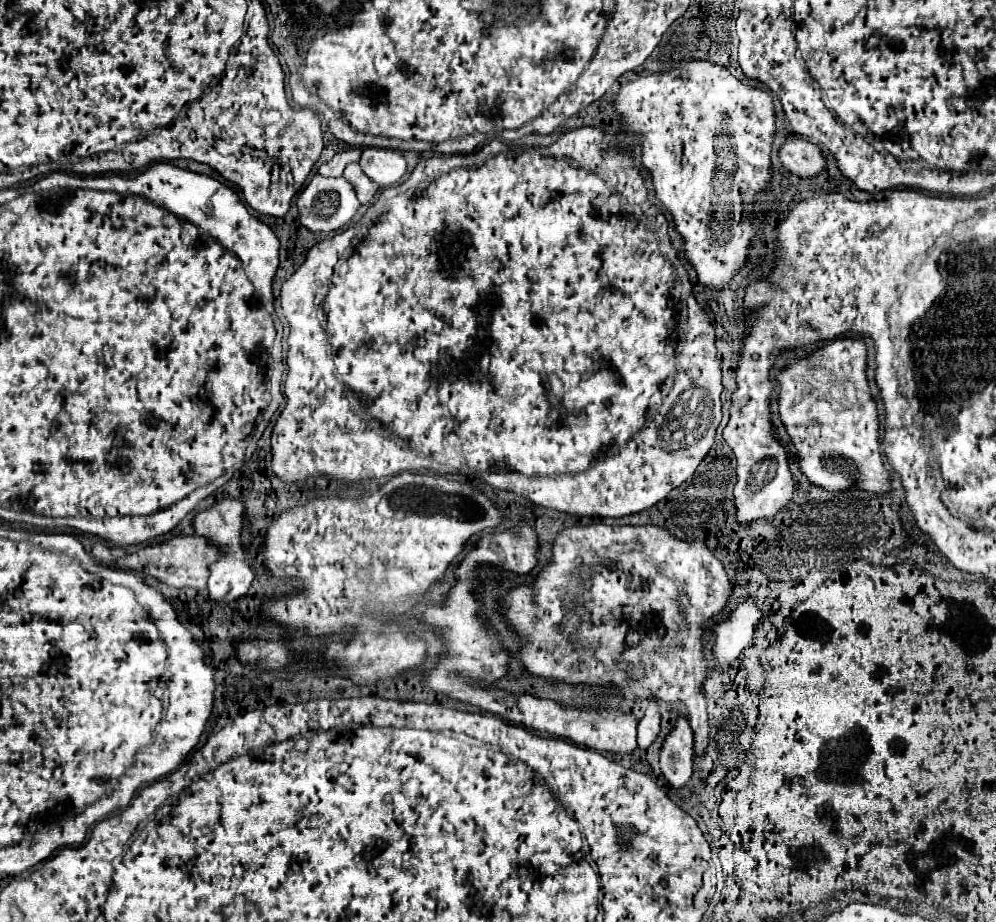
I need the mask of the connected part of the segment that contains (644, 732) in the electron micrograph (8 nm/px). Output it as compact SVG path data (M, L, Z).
M656 700L648 702L644 716L638 720L638 746L648 748L660 730L660 712Z

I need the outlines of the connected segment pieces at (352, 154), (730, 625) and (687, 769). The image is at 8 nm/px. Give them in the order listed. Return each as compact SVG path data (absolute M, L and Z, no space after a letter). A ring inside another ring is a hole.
M360 148L344 150L342 154L336 154L330 162L324 162L324 164L318 168L318 174L322 174L322 176L342 176L344 168L346 168L350 162L358 162L358 160L360 160L360 154L362 154Z
M742 598L730 610L728 620L722 620L710 628L714 636L714 660L722 672L728 672L732 662L752 642L754 630L762 622L762 618L762 608L758 608L758 604L752 598Z
M678 716L674 728L664 738L660 748L660 770L672 788L682 788L690 782L694 762L694 738L688 716Z

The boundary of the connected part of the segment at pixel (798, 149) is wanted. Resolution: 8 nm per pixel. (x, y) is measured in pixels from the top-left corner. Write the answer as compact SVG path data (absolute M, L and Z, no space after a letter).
M786 138L778 148L778 158L788 172L800 178L814 178L826 168L826 160L818 146L802 138Z

